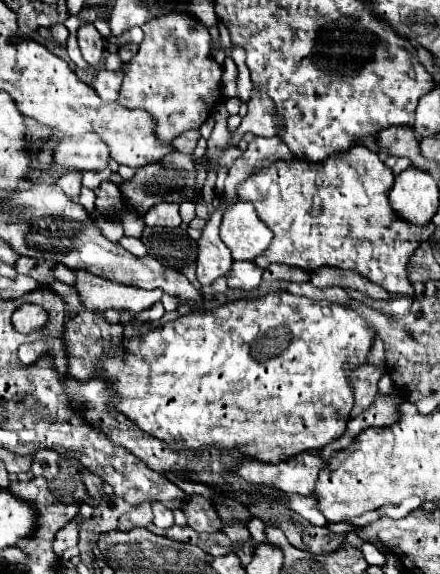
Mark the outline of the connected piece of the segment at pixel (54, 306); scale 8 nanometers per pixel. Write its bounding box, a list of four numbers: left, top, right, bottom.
[26,290,64,328]

